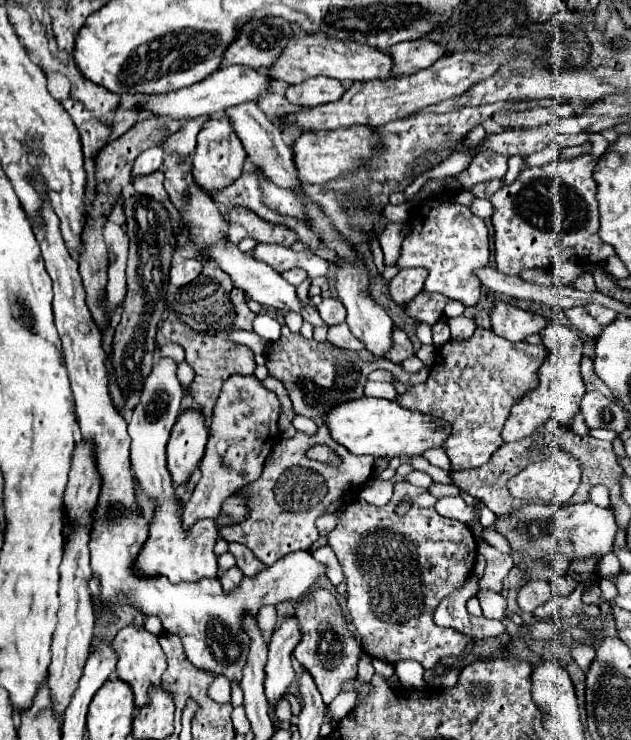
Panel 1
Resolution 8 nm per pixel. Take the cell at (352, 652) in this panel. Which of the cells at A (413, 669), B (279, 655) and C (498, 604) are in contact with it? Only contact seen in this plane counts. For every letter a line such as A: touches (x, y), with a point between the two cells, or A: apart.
A: apart
B: touches (301, 637)
C: apart

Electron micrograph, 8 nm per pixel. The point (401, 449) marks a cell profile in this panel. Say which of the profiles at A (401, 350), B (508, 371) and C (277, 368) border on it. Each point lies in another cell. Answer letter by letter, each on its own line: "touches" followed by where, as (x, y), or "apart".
A: apart
B: touches (430, 417)
C: touches (339, 403)

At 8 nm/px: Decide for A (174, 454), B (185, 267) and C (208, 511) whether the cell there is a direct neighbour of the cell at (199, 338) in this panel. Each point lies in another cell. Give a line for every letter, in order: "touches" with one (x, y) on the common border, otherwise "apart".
A: touches (202, 411)
B: touches (194, 278)
C: touches (220, 390)

